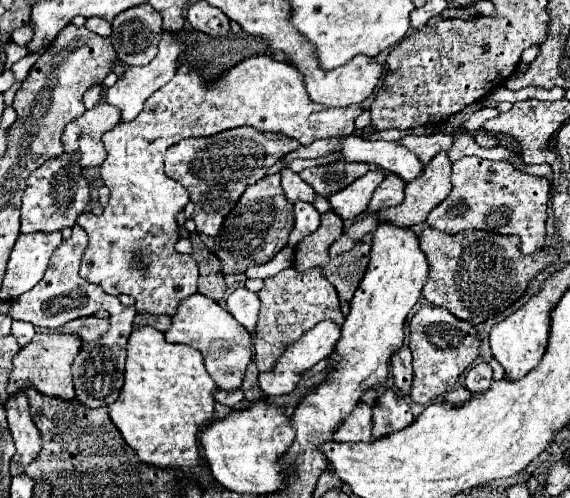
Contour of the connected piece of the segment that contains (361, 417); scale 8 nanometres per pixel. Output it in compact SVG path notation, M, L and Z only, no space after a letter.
M360 402L352 416L334 432L336 442L370 442L372 438L372 408Z

